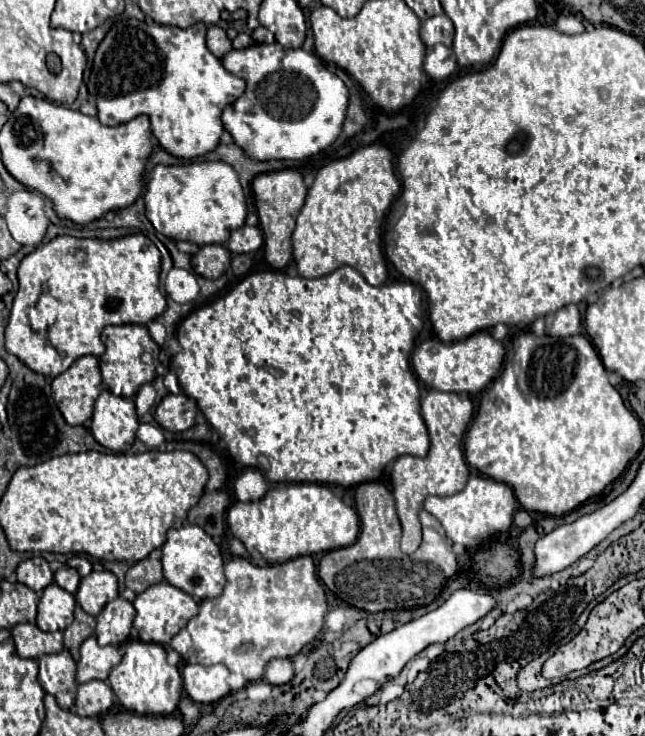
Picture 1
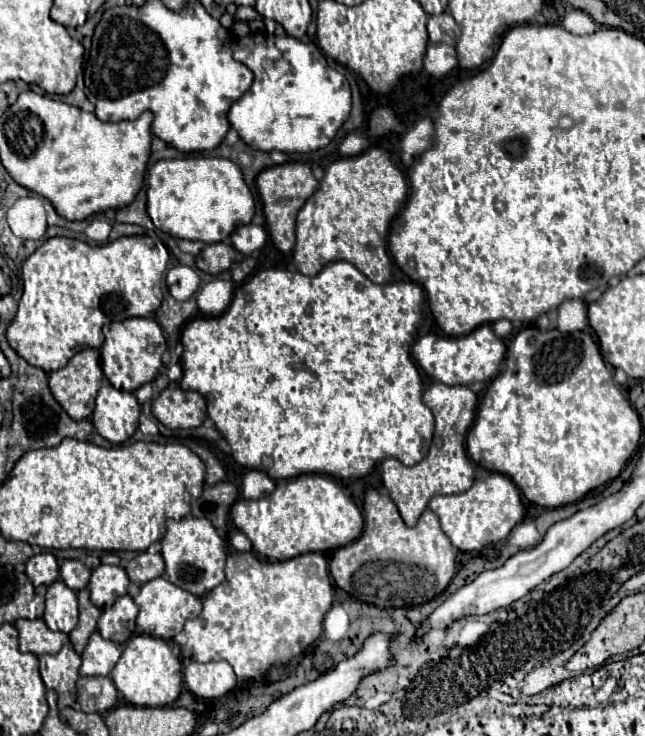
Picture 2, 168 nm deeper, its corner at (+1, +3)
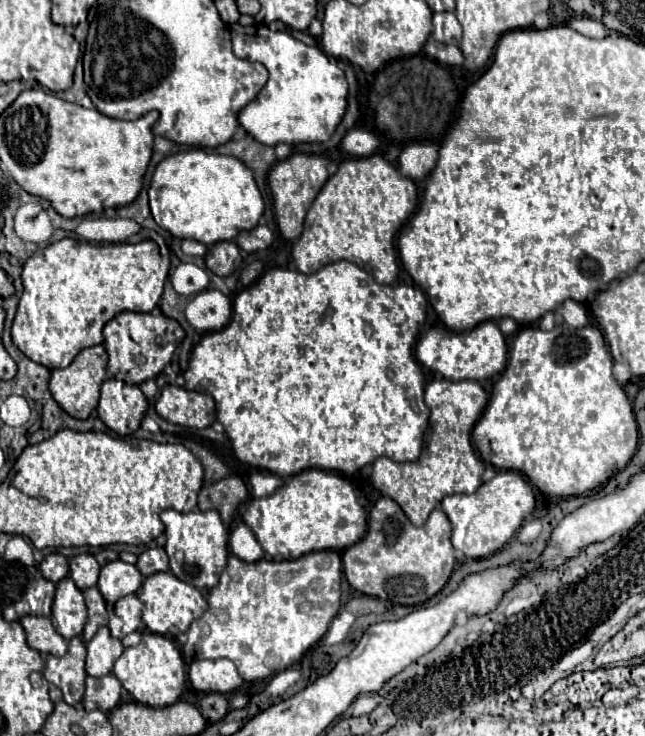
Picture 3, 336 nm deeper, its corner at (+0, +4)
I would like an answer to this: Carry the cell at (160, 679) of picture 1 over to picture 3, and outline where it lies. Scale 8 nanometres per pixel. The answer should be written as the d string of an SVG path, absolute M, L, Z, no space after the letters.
M143 631L141 643L137 647L127 647L123 655L115 661L113 675L139 703L149 707L173 705L181 699L181 693L185 689L185 663L181 651L171 639L157 633Z

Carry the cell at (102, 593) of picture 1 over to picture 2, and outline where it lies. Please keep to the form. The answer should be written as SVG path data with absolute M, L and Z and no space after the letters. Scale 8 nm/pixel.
M98 566L96 570L92 570L90 576L90 600L94 602L94 606L104 608L104 606L112 606L116 602L116 598L124 596L128 590L128 576L124 572L124 568L120 566Z

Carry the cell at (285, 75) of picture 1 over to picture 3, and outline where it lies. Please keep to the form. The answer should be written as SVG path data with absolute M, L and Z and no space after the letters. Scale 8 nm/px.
M233 23L229 29L233 53L247 61L259 61L269 71L267 85L239 113L245 131L263 145L327 141L347 109L345 73L319 47L309 47L289 33L271 31L267 25L257 23L251 27Z

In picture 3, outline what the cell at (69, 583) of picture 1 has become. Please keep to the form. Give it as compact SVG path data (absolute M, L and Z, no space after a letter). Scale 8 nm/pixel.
M81 553L81 555L77 555L77 557L71 561L71 567L69 567L71 579L75 581L75 585L77 585L81 591L97 585L99 569L101 569L101 565L97 563L97 559L95 559L91 553Z

